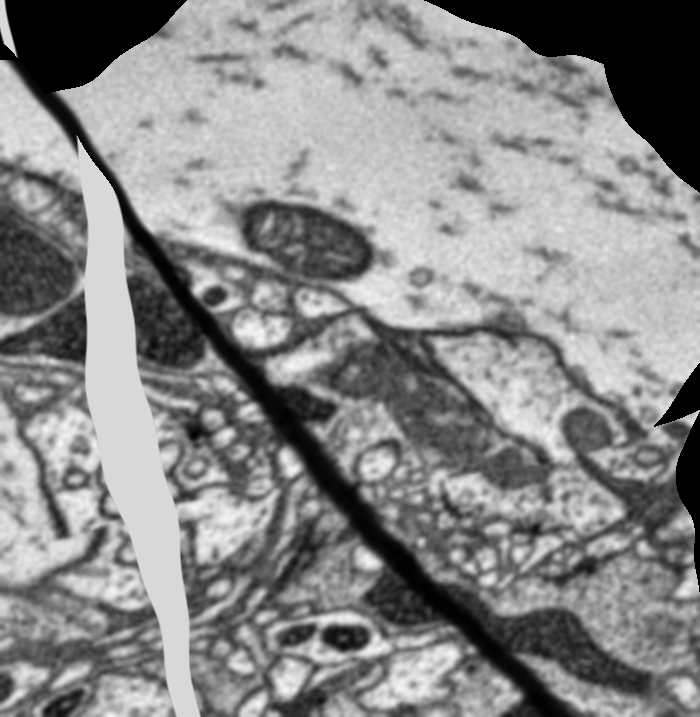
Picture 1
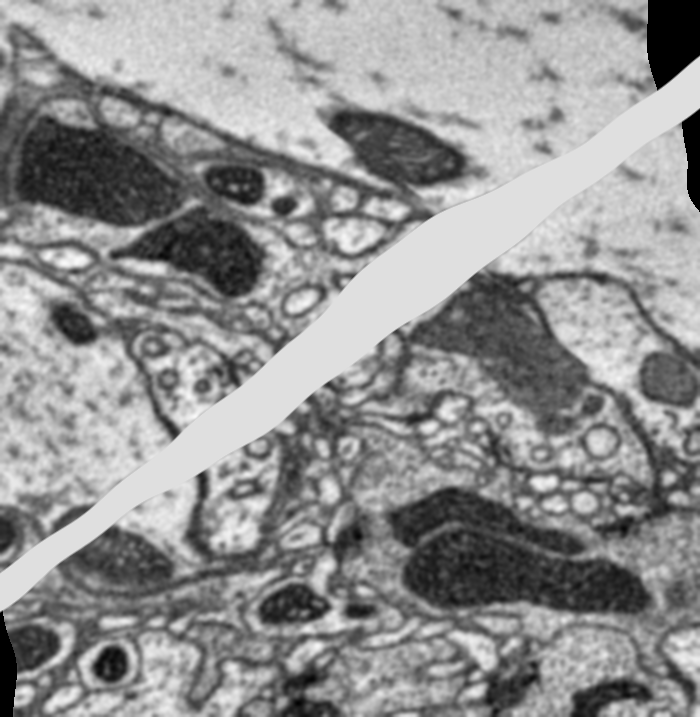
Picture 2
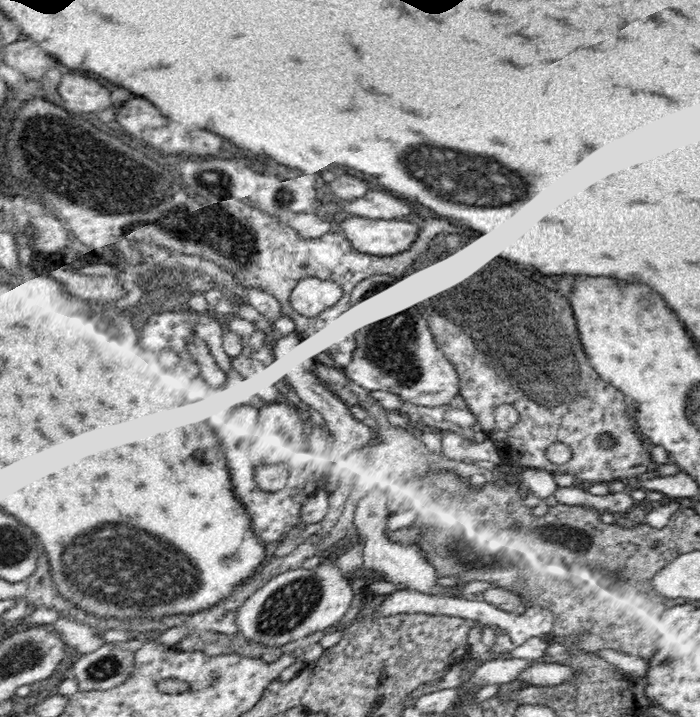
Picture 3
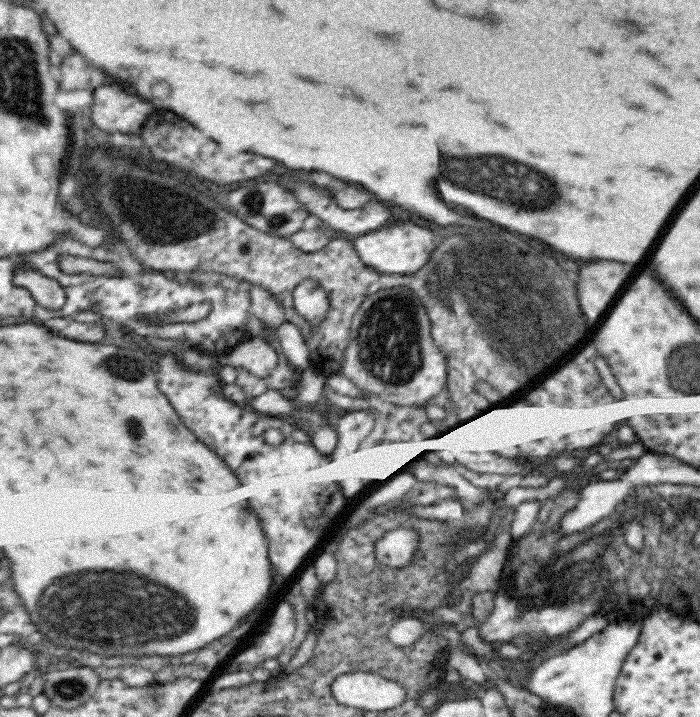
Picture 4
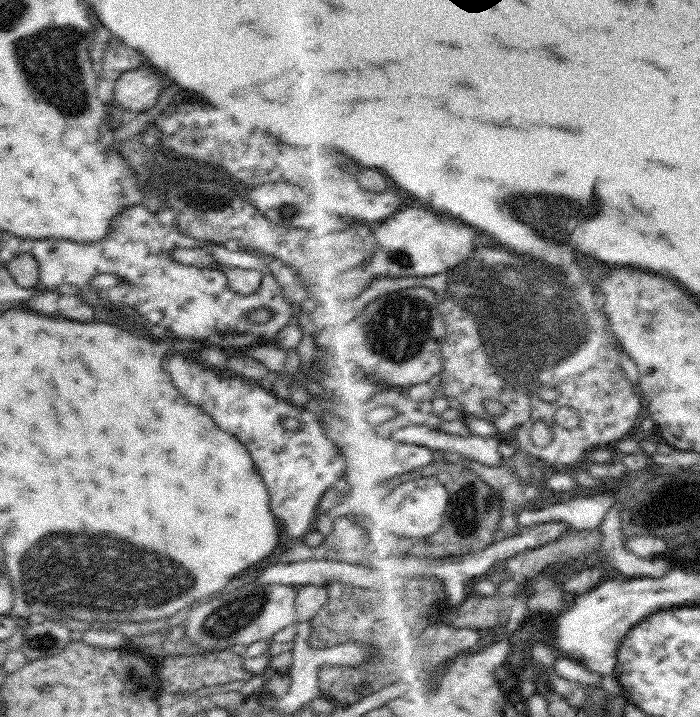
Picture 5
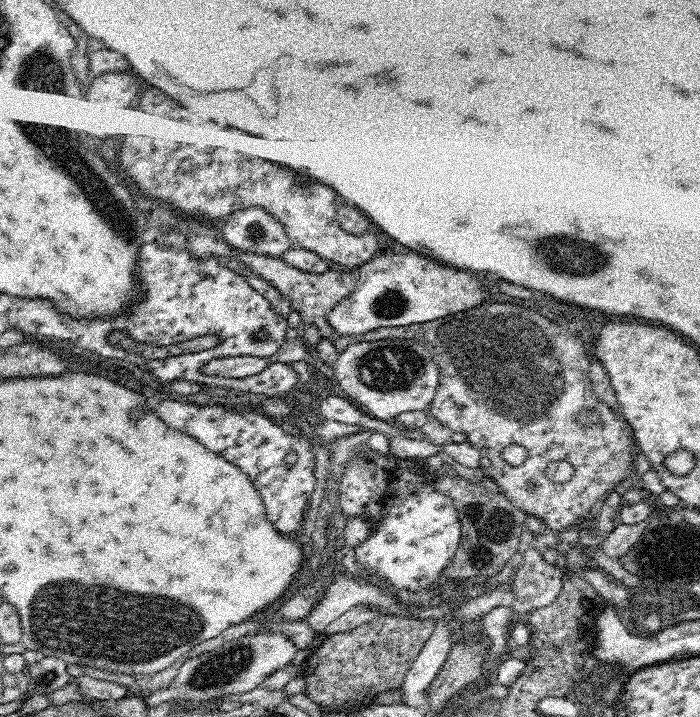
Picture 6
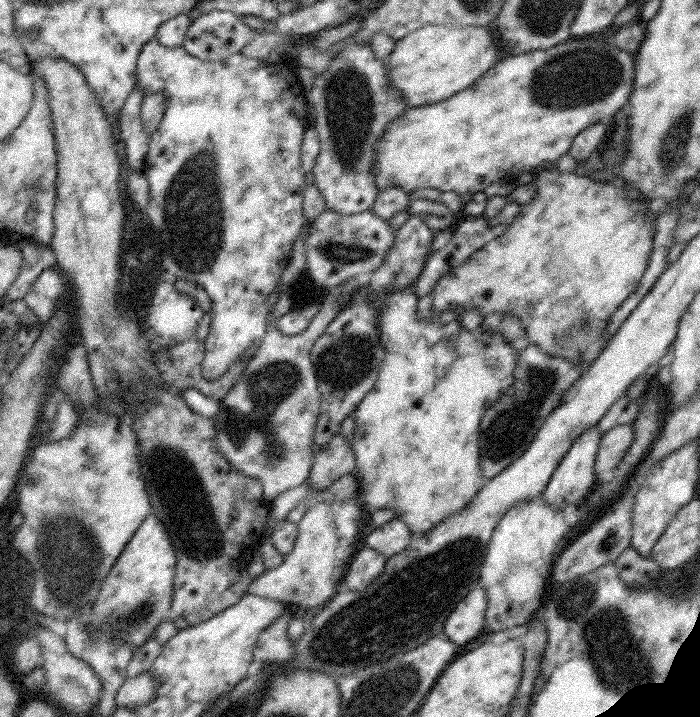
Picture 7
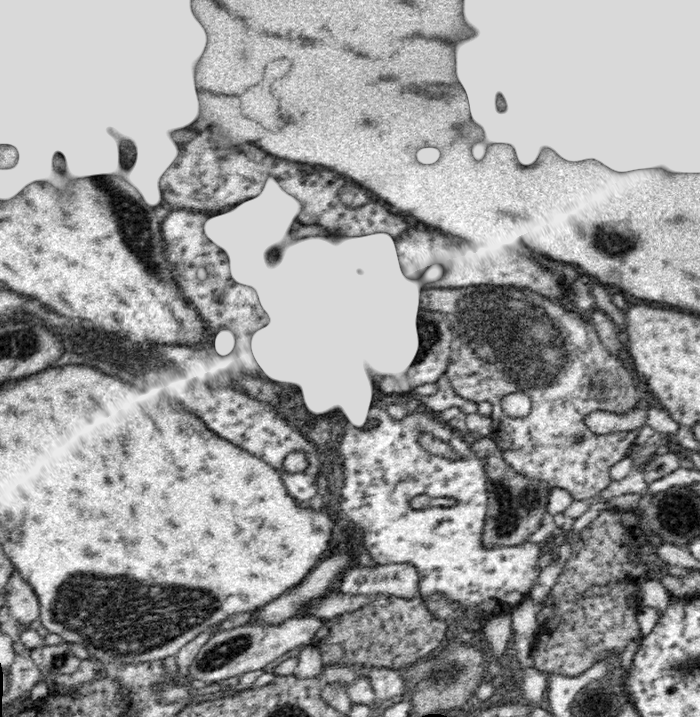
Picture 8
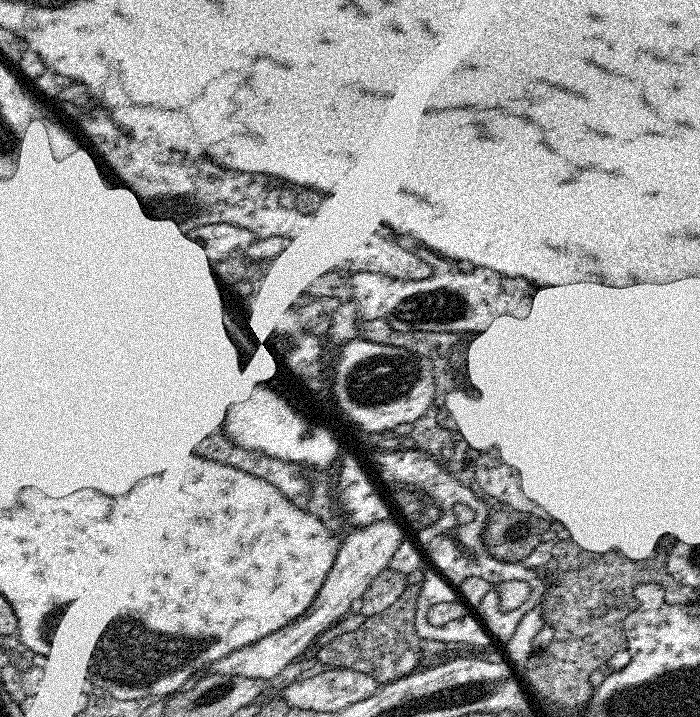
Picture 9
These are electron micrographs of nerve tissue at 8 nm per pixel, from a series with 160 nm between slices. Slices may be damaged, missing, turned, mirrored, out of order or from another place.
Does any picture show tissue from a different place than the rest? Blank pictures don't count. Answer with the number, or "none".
7

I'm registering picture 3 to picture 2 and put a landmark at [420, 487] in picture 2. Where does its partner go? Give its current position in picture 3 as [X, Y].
[414, 475]

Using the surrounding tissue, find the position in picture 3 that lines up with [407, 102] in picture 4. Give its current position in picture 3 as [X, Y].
[374, 91]

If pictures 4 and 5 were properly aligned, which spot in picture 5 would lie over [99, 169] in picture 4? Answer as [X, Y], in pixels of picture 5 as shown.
[118, 143]

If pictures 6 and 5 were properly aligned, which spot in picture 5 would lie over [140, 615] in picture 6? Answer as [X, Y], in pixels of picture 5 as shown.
[141, 582]

